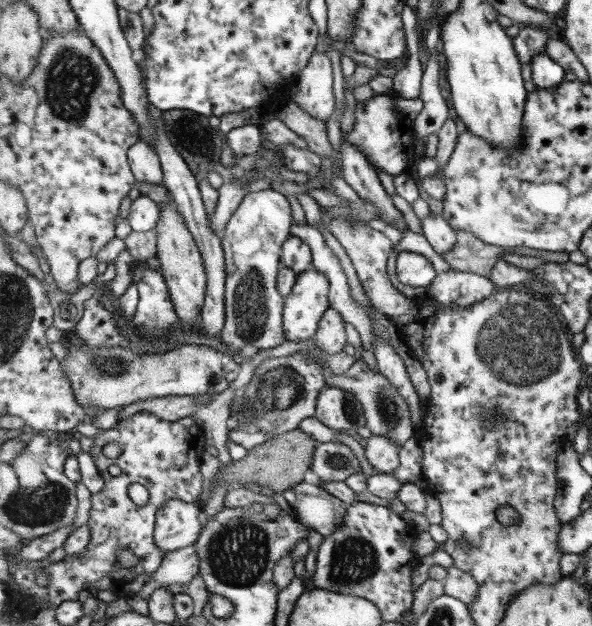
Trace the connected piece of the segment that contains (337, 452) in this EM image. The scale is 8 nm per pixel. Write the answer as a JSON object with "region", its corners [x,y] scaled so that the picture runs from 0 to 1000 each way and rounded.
{"region":[[[541,708],[534,716],[527,751],[541,770],[583,768],[590,759],[606,756],[610,749],[613,746],[600,720],[579,708]]]}

